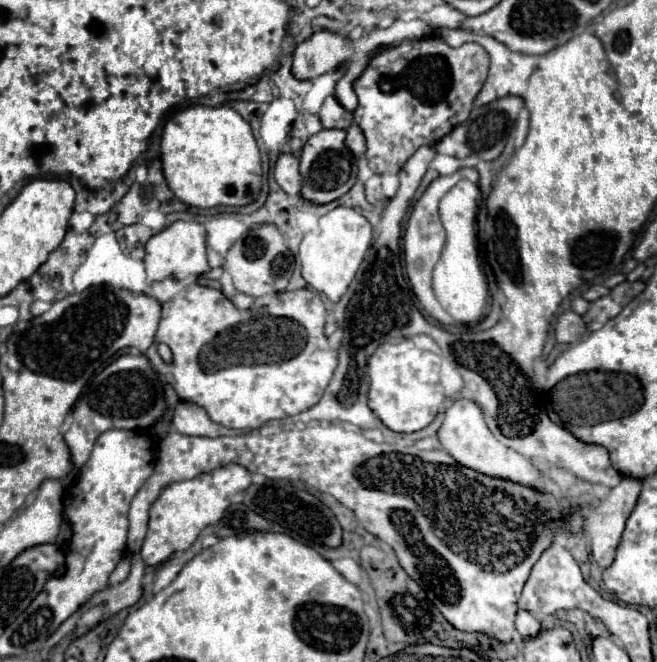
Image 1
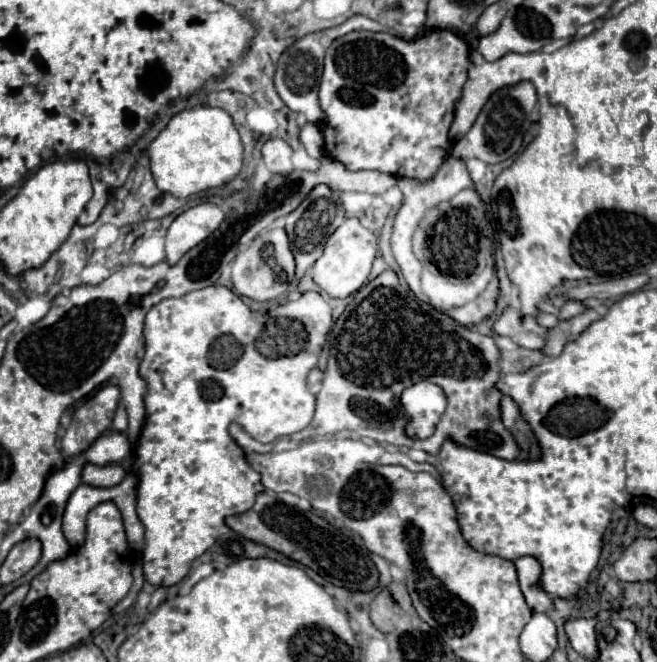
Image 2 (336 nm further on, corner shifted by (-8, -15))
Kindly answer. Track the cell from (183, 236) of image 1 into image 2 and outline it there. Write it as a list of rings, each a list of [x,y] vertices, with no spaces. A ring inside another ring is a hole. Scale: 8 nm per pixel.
[[[200,203],[180,213],[166,233],[166,259],[174,265],[186,251],[202,243],[224,221],[224,211],[214,203]]]

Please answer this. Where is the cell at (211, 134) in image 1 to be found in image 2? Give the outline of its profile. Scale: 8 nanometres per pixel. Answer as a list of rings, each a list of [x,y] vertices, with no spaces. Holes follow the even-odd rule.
[[[196,105],[176,113],[146,149],[150,171],[160,191],[188,197],[234,179],[242,167],[242,141],[232,117],[220,107]]]

